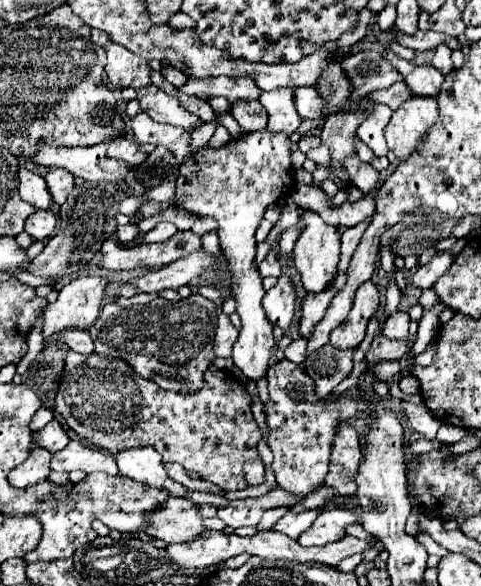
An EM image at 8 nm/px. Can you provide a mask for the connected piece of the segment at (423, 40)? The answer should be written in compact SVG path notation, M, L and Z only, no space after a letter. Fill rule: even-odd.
M418 30L411 36L398 32L395 41L419 52L436 48L441 43L447 44L451 50L461 50L461 42L459 42L459 38L451 37L447 34L438 33L432 30Z

